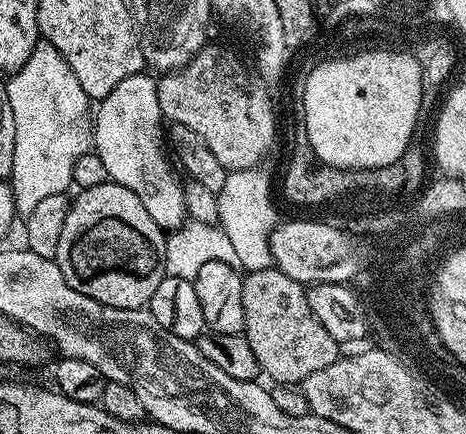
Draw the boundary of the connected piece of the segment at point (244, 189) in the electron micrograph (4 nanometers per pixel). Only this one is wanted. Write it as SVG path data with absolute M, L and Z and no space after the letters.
M263 169L234 170L226 176L218 200L219 227L230 236L230 245L245 271L267 270L273 265L270 240L272 230L278 225L276 206L272 203L272 186Z

